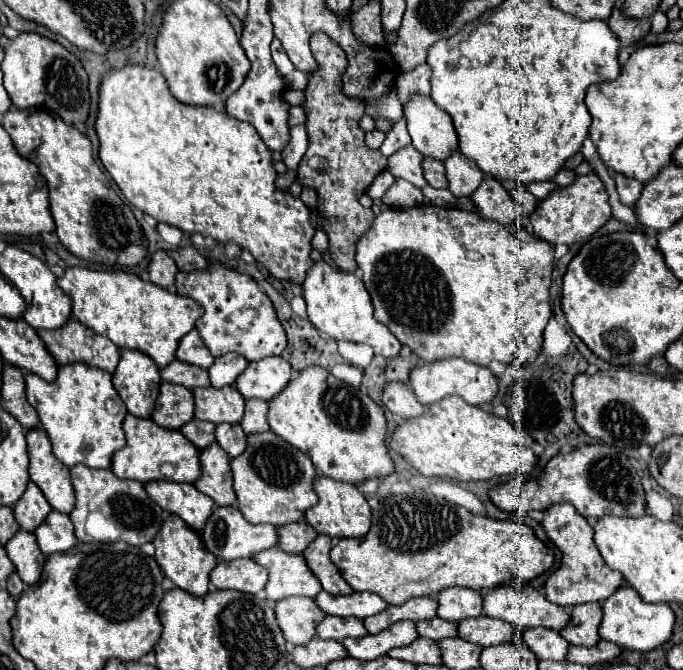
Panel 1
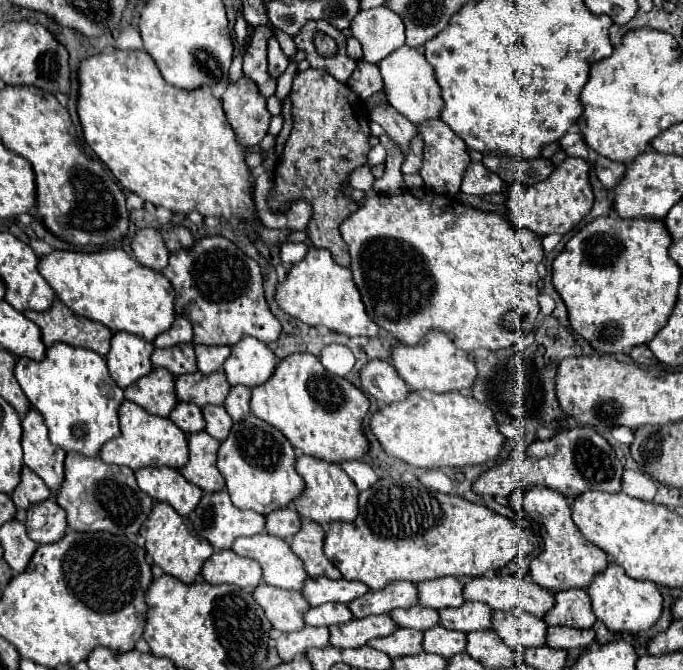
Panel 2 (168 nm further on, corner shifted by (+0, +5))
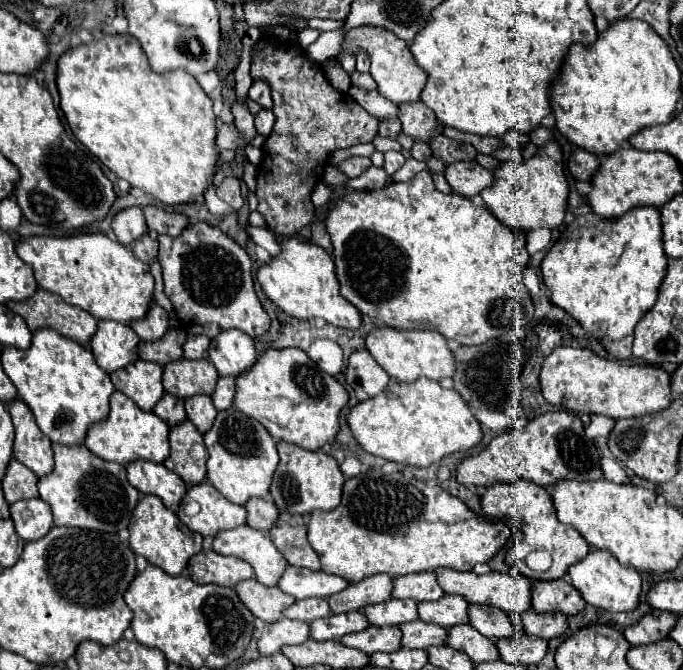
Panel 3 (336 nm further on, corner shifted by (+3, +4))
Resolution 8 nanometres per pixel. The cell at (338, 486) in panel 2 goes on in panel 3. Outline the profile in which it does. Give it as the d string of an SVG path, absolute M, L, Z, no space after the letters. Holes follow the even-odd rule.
M287 441L277 443L277 453L279 453L279 467L275 469L271 481L271 497L273 503L279 507L279 511L287 511L293 515L307 515L309 511L315 509L325 511L333 509L339 503L345 477L331 455L323 451L309 451Z

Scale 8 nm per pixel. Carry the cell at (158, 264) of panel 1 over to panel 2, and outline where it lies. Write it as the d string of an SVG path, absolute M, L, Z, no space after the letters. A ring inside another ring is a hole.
M154 228L138 230L136 238L132 240L132 250L142 266L148 266L156 272L162 272L168 266L170 252L166 250L160 232Z

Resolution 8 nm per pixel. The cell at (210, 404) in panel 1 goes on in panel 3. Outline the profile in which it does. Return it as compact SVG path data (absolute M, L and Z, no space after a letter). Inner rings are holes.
M179 359L163 367L163 387L167 393L187 399L193 395L211 395L219 375L209 359Z

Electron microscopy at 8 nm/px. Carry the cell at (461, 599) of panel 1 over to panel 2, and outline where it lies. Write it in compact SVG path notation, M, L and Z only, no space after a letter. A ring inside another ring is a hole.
M452 576L436 578L436 580L430 580L430 582L420 582L418 584L420 604L434 608L434 610L458 608L458 606L464 604L462 588L464 588L464 584L458 578L452 578Z

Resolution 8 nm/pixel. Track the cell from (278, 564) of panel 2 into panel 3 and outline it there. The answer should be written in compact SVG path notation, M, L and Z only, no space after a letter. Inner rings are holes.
M249 525L219 531L213 537L213 551L217 551L219 555L233 555L251 563L251 567L255 569L255 579L263 585L277 585L279 575L287 567L287 561L267 539L267 533L257 531Z

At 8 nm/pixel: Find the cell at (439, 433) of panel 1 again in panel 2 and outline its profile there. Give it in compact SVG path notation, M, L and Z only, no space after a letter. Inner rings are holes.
M410 392L404 402L378 410L372 416L370 426L386 454L400 458L414 468L464 468L484 464L488 460L496 460L506 444L506 438L498 430L494 412L460 392Z

